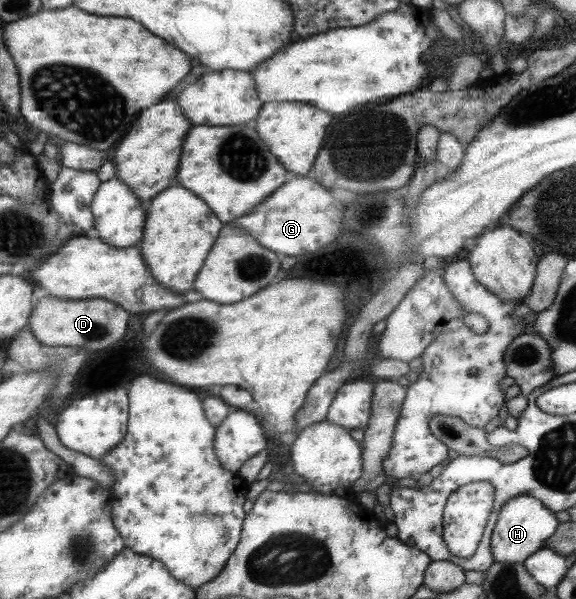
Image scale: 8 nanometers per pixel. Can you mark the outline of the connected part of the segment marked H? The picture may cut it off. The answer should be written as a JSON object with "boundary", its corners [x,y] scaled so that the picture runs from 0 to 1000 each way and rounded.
{"boundary":[[[901,826],[884,833],[868,855],[861,881],[854,891],[854,923],[863,940],[910,940],[922,927],[932,925],[946,912],[946,903],[969,885],[970,868],[958,850],[922,826]]]}

